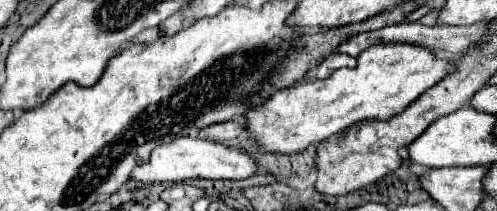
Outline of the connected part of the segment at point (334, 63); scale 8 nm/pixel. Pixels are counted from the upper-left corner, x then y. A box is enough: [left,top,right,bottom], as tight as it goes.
[316,53,356,79]

